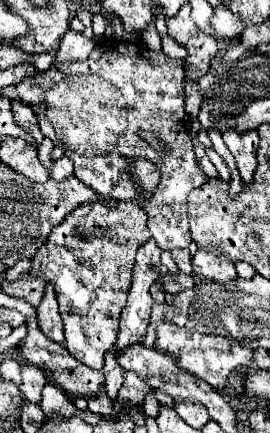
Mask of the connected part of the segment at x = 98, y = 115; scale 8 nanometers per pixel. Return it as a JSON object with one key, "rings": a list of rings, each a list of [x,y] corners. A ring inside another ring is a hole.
{"rings":[[[117,43],[109,47],[93,49],[91,57],[83,63],[59,63],[51,69],[37,73],[33,77],[23,79],[17,85],[19,99],[27,103],[37,115],[39,129],[45,137],[49,137],[57,147],[65,149],[65,155],[73,161],[73,175],[79,177],[87,187],[91,187],[97,195],[107,199],[123,199],[123,201],[139,201],[139,191],[131,183],[127,171],[133,159],[145,157],[157,165],[161,165],[161,183],[157,185],[153,197],[149,201],[141,199],[141,207],[149,215],[149,231],[157,241],[159,249],[171,251],[179,247],[189,247],[191,231],[187,219],[187,195],[201,187],[207,181],[207,175],[201,171],[193,153],[193,139],[185,127],[185,105],[183,105],[183,81],[185,81],[185,61],[171,59],[165,53],[155,53],[151,49],[139,49],[133,43]],[[139,129],[151,129],[167,147],[169,153],[163,155],[149,147],[139,135]]]}

